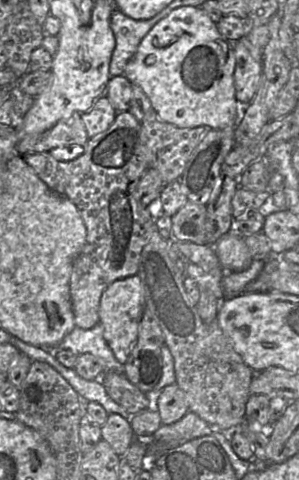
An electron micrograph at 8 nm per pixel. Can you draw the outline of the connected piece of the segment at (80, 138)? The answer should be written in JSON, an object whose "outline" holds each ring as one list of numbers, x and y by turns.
{"outline":[[74,112,68,119,59,121,52,128,38,135,33,151,49,152,56,147,79,145,83,147,83,151,77,157,82,155,89,140,82,114,84,113]]}

